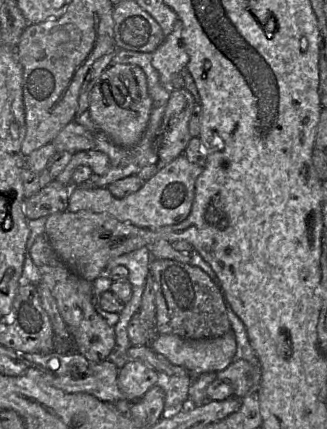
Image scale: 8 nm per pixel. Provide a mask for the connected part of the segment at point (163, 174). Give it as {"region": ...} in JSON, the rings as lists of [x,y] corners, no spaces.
{"region":[[[179,155],[147,180],[138,191],[125,198],[115,198],[107,188],[74,186],[70,192],[66,210],[107,214],[120,222],[147,229],[179,224],[191,211],[195,182],[202,171],[202,167],[190,163],[184,155]]]}

